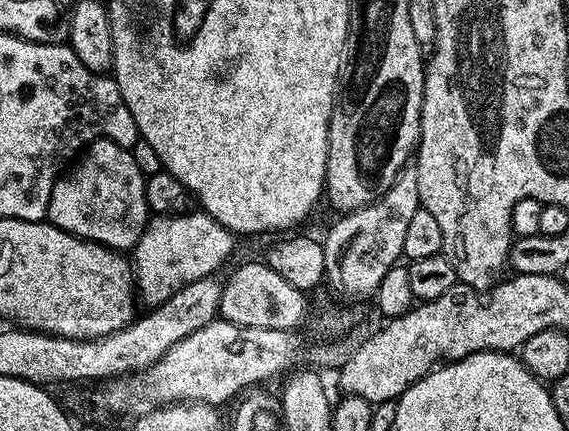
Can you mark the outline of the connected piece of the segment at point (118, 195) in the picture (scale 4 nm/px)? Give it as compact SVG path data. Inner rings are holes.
M102 138L87 146L72 168L59 176L53 185L47 221L61 230L110 249L131 250L150 221L146 175L137 166L133 152L114 140Z

